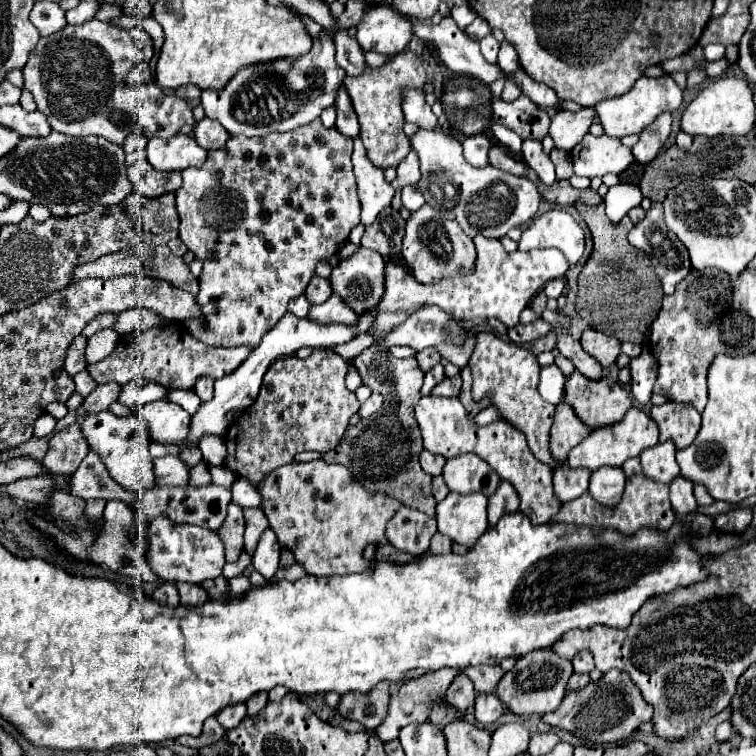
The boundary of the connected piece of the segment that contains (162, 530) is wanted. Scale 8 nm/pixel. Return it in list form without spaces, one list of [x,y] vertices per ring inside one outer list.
[[[156,518],[148,524],[148,540],[142,546],[148,556],[150,568],[166,582],[188,582],[188,584],[202,584],[204,580],[214,580],[222,574],[226,564],[224,560],[224,546],[220,544],[214,530],[196,528],[196,526],[176,526],[168,524],[164,518]]]

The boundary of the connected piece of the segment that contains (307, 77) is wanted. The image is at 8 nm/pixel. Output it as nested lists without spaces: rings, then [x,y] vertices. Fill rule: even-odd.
[[[322,30],[312,38],[310,52],[292,60],[272,60],[270,64],[246,66],[220,90],[202,90],[202,106],[206,118],[218,120],[230,136],[268,136],[272,132],[290,132],[304,124],[310,124],[322,110],[334,106],[346,72],[334,60],[336,44],[328,30]],[[274,96],[276,106],[258,106],[258,100]]]

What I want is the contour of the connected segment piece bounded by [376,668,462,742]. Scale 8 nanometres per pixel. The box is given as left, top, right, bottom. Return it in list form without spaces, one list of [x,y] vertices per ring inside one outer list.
[[[444,668],[444,670],[440,670],[440,672],[430,672],[428,676],[422,676],[420,680],[412,680],[412,682],[404,684],[402,688],[394,690],[394,692],[392,692],[392,698],[390,698],[388,718],[384,720],[384,726],[380,726],[380,728],[376,730],[378,738],[380,738],[382,742],[392,742],[392,740],[398,738],[398,732],[400,732],[404,726],[424,722],[426,716],[428,716],[428,712],[430,712],[430,708],[432,708],[432,704],[434,704],[434,700],[436,700],[436,696],[442,696],[458,674],[462,674],[460,668]]]

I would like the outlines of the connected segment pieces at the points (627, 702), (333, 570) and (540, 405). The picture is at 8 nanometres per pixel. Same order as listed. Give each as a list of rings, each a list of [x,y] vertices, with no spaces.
[[[610,670],[598,682],[590,682],[580,692],[566,692],[562,704],[552,714],[544,714],[542,718],[546,724],[562,728],[582,740],[594,744],[616,744],[636,732],[642,722],[652,720],[652,706],[642,698],[640,688],[628,674]]]
[[[324,460],[316,462],[292,462],[286,466],[276,468],[276,472],[268,474],[260,488],[262,496],[262,512],[266,514],[270,528],[276,532],[278,542],[284,550],[290,550],[296,558],[296,564],[300,564],[306,574],[310,576],[344,576],[352,572],[366,572],[374,566],[376,560],[366,560],[362,556],[364,548],[374,546],[388,546],[386,538],[386,524],[390,518],[400,510],[400,502],[392,500],[390,496],[384,496],[380,492],[368,492],[358,484],[350,472],[340,464],[326,464]]]
[[[480,332],[476,336],[474,352],[470,356],[468,366],[472,370],[472,380],[474,380],[472,400],[478,404],[482,400],[488,400],[488,406],[494,406],[504,420],[508,420],[514,428],[518,428],[526,436],[528,446],[536,456],[536,460],[540,460],[552,470],[564,466],[556,462],[548,450],[548,436],[550,436],[554,406],[542,400],[542,396],[538,394],[540,366],[536,356],[530,350],[516,346],[504,338],[498,338],[492,332]]]

